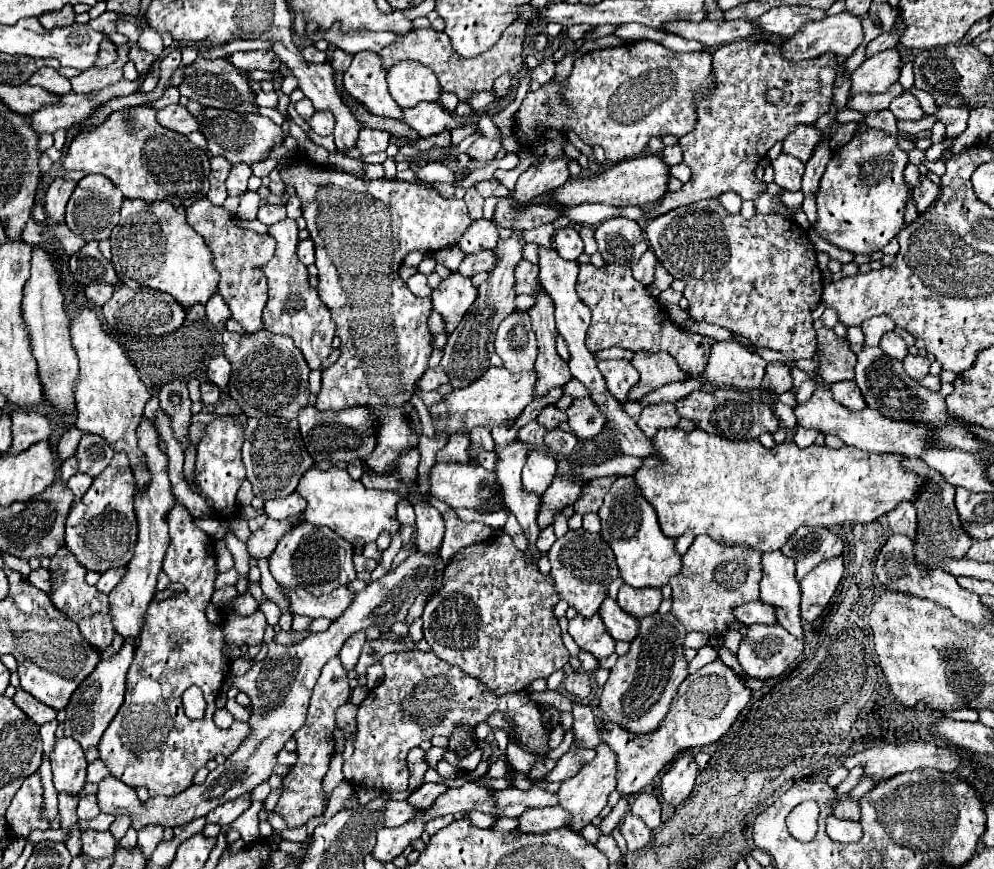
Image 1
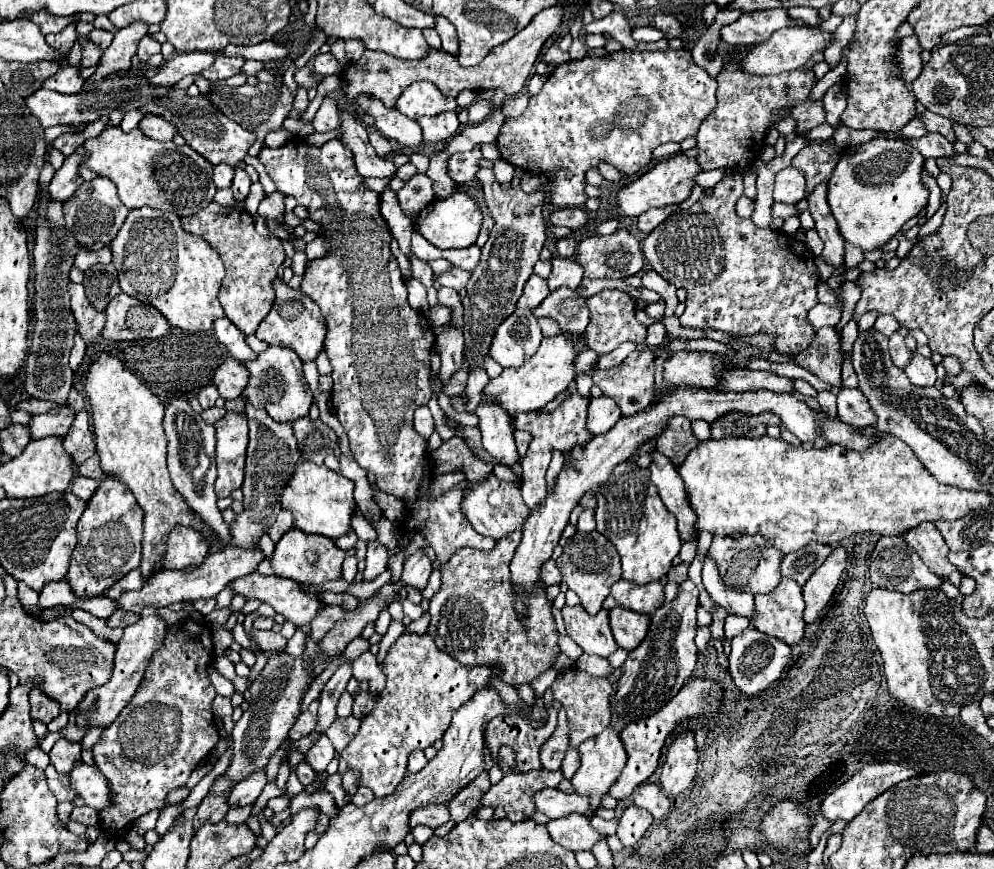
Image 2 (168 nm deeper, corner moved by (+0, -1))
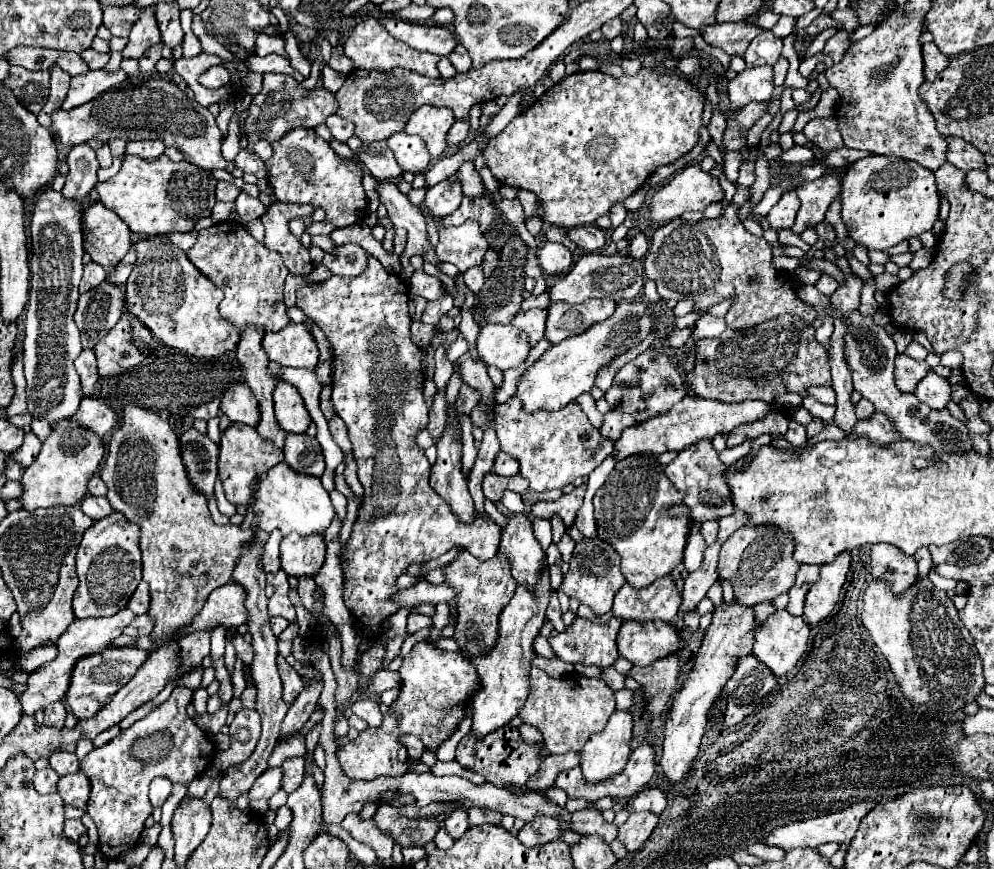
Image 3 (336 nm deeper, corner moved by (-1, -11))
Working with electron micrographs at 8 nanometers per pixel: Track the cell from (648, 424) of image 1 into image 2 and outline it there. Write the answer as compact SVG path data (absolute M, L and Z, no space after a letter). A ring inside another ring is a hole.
M675 415L673 419L669 419L665 429L655 437L655 449L661 451L665 457L673 459L675 467L695 445L697 439L693 439L691 421L683 415Z

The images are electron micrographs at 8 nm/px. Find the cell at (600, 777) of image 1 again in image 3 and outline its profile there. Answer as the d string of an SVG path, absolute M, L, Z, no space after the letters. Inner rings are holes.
M614 711L602 733L592 735L582 749L582 771L590 783L604 781L620 773L630 757L632 715L628 711Z

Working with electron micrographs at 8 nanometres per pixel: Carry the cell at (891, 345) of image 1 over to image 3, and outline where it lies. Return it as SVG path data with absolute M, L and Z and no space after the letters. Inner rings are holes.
M902 353L896 357L896 369L894 369L896 387L902 393L914 393L916 385L922 381L922 377L926 377L928 371L930 365L926 361L914 361Z

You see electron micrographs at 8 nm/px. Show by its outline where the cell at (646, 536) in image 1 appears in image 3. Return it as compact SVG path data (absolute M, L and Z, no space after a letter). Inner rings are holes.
M640 455L618 461L606 483L594 495L598 537L618 551L622 557L622 573L626 581L638 589L648 587L654 579L672 573L682 561L686 539L690 533L690 517L672 517L668 511L684 503L686 493L674 489L664 473L664 465L656 457Z

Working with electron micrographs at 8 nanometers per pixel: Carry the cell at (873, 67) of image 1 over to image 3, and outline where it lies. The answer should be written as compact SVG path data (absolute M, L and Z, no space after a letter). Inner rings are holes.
M926 43L922 49L924 49L922 51L924 53L924 61L926 61L926 69L924 69L926 81L934 81L936 75L948 67L950 57L946 57L934 43Z

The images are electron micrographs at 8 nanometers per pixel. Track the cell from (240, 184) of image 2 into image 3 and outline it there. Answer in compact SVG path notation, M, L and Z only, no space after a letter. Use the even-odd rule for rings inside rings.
M240 193L240 197L236 199L236 209L238 209L244 223L260 219L268 211L266 205L262 205L262 201L258 197L250 197L246 193Z

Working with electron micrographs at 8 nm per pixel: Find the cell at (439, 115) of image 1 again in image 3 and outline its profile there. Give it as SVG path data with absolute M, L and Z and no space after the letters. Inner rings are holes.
M456 121L456 123L452 125L448 137L446 137L448 145L460 145L460 143L464 143L464 139L468 137L468 129L470 129L468 121Z

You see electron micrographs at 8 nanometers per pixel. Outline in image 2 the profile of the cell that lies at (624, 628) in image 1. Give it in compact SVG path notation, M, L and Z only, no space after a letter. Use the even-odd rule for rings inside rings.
M625 607L611 609L609 619L611 619L611 631L615 635L617 645L627 651L633 651L641 643L649 627L649 615L641 615Z

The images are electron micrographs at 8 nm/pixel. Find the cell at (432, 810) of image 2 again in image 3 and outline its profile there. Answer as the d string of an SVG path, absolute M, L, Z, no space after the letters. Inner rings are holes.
M456 809L448 819L446 819L446 831L452 839L460 839L468 831L468 813L466 809Z

